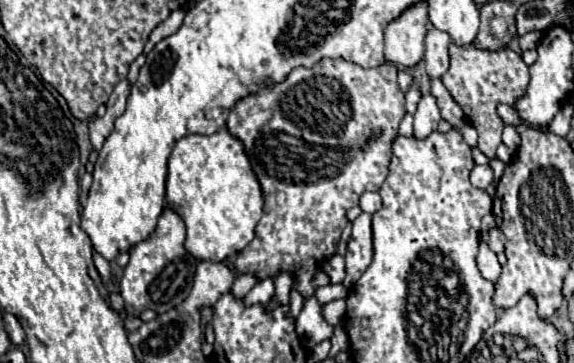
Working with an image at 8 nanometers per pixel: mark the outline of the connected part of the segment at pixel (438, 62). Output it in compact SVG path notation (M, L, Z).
M430 26L426 34L426 54L424 54L426 72L430 78L440 78L448 70L448 46L450 36Z

